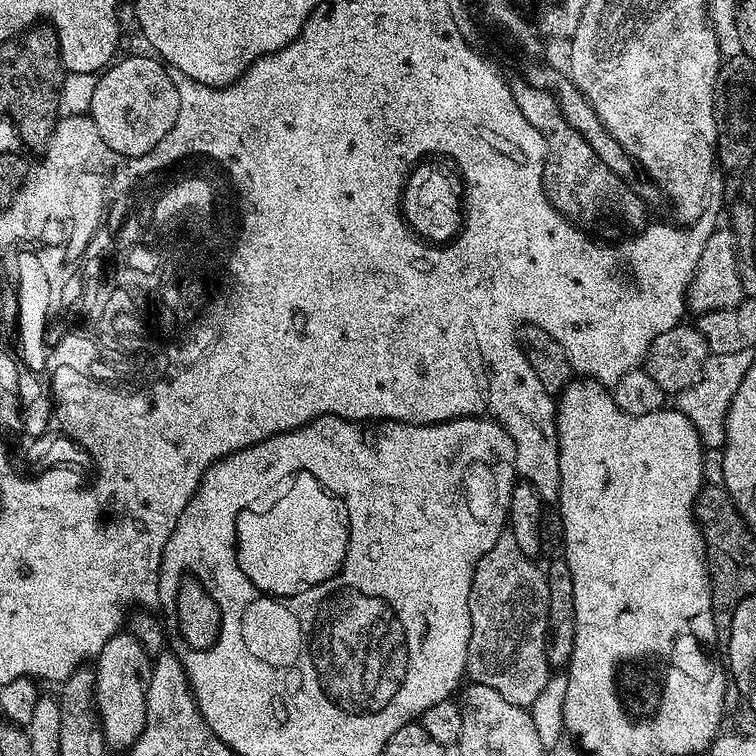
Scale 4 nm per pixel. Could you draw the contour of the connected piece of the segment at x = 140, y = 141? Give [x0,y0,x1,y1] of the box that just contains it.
[90,56,180,156]

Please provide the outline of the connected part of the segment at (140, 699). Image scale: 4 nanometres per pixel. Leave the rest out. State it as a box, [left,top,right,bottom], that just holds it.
[94,630,153,750]

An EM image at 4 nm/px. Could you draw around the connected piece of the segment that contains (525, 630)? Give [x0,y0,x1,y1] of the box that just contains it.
[466,530,550,709]

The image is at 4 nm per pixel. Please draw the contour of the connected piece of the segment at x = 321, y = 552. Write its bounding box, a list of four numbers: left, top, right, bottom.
[236,476,349,598]

